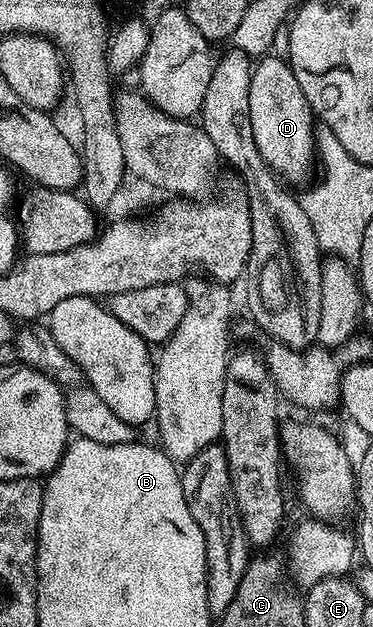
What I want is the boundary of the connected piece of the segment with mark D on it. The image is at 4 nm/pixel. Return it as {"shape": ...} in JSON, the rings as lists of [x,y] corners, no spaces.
{"shape":[[[269,53],[253,65],[250,94],[251,131],[260,155],[284,182],[303,180],[315,163],[315,118],[294,71],[281,56]]]}

